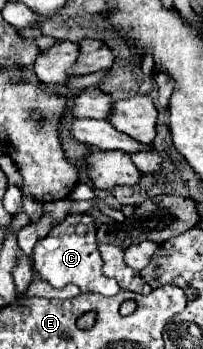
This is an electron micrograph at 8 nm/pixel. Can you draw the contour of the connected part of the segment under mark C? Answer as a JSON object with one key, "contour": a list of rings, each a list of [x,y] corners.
{"contour":[[[69,215],[65,221],[59,221],[53,225],[49,234],[39,241],[33,249],[33,261],[35,261],[35,271],[41,275],[41,279],[49,281],[55,289],[65,287],[67,283],[75,283],[81,291],[91,291],[91,293],[101,293],[101,295],[117,295],[119,285],[105,277],[102,273],[103,261],[97,249],[97,239],[95,239],[95,221],[89,215]]]}

